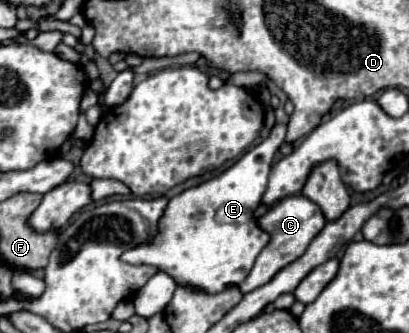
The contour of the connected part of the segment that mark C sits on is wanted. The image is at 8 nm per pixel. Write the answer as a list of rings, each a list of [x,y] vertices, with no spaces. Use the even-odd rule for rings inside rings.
[[[296,194],[296,196],[282,198],[280,202],[274,202],[268,208],[268,212],[256,220],[256,224],[258,224],[260,230],[264,230],[270,236],[270,240],[262,248],[262,252],[258,254],[258,258],[256,258],[256,262],[254,262],[250,274],[248,274],[248,280],[238,284],[238,290],[242,294],[248,294],[248,292],[268,284],[284,266],[298,260],[306,252],[312,238],[326,226],[326,218],[324,218],[322,210],[314,202],[308,202],[308,198]]]

